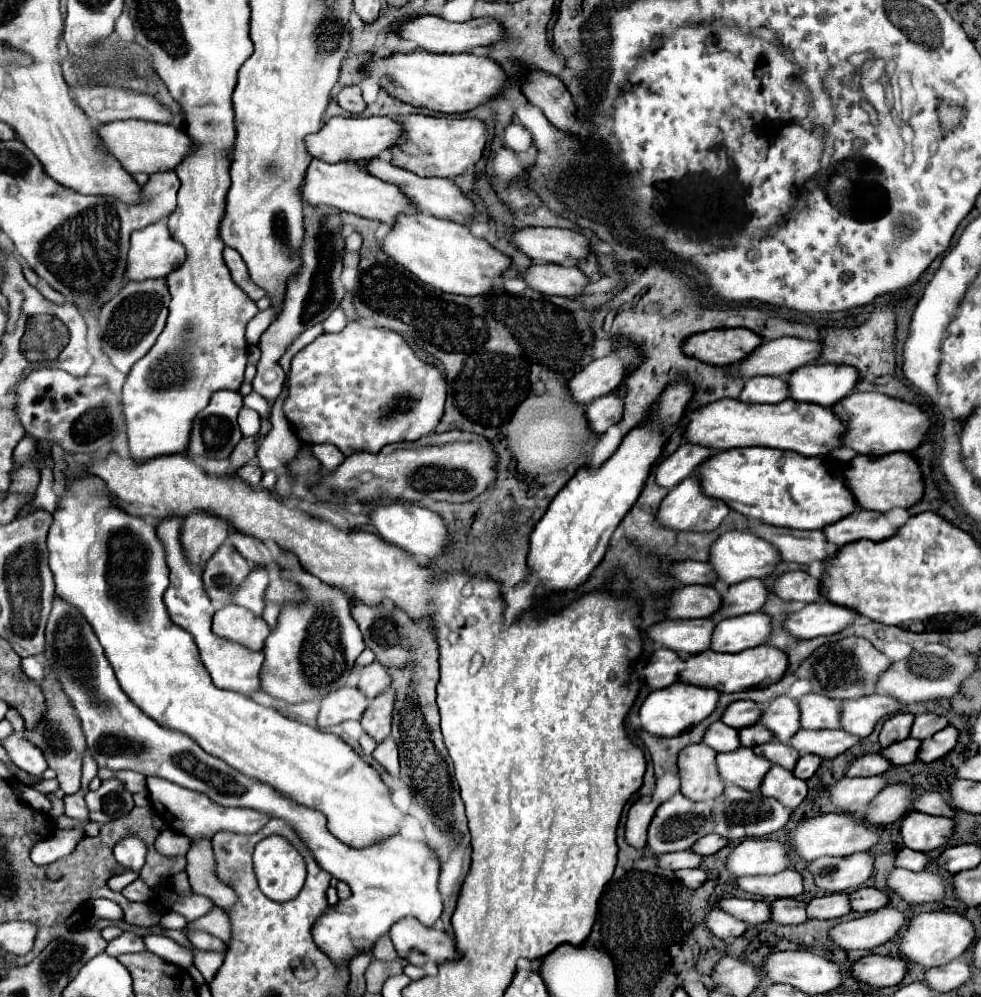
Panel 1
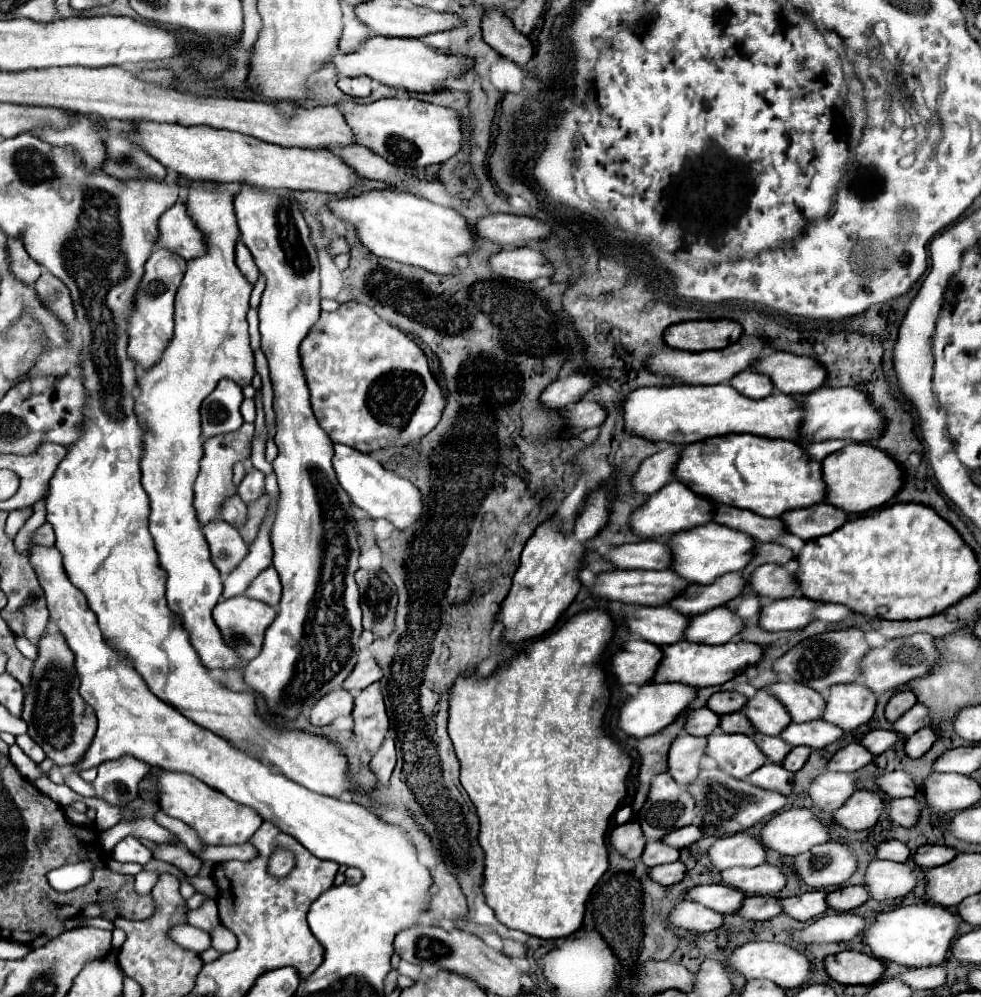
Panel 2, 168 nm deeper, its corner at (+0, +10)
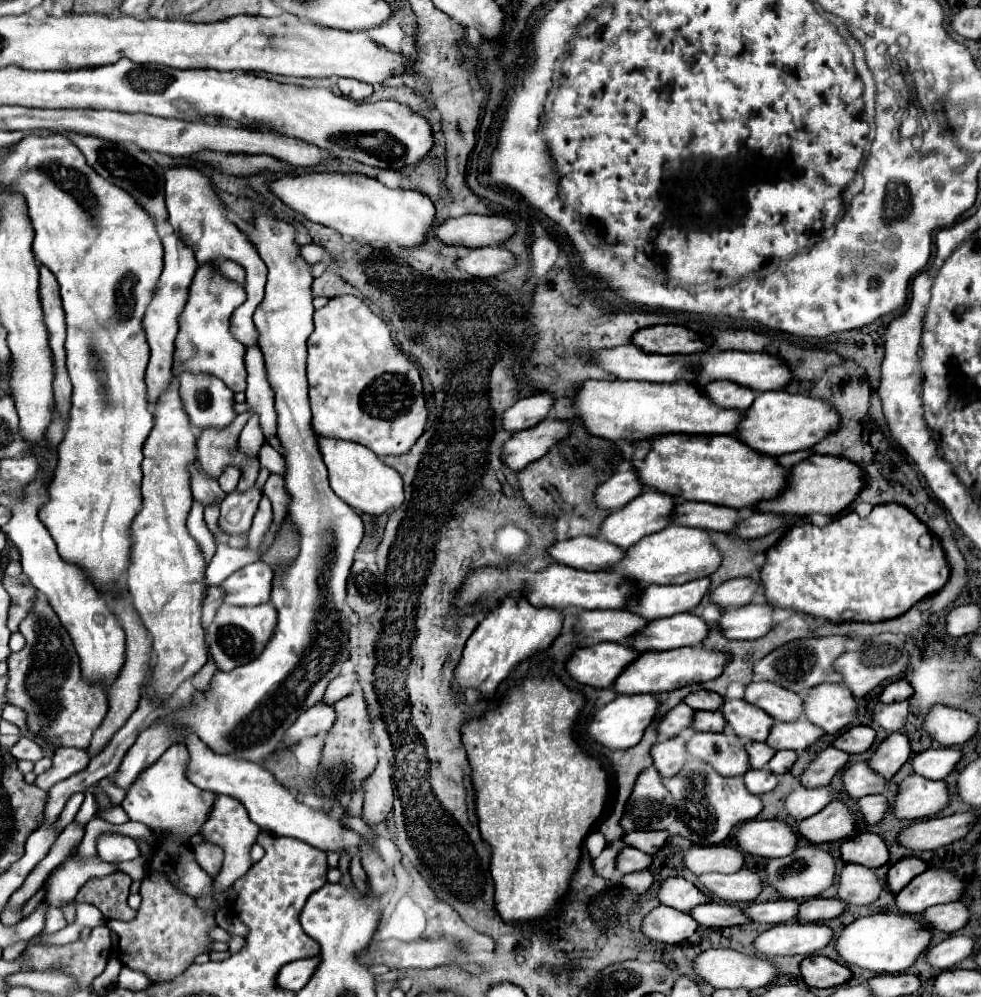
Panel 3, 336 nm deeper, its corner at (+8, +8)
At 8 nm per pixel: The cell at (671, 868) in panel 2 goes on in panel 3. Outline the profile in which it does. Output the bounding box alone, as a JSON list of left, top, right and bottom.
[621,869,655,895]

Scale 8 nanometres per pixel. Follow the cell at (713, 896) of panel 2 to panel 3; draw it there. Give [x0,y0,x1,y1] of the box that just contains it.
[659,877,711,913]

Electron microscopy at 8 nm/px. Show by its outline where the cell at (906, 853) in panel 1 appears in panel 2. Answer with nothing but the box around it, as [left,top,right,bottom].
[875,841,909,863]

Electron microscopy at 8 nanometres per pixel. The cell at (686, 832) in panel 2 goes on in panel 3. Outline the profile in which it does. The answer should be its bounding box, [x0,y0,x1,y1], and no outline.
[623,831,669,855]

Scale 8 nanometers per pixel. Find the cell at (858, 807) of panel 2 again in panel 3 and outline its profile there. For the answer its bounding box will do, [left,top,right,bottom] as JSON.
[799,801,855,843]

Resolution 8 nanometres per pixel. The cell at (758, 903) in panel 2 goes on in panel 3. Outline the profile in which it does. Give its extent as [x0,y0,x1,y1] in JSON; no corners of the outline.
[691,903,751,927]

